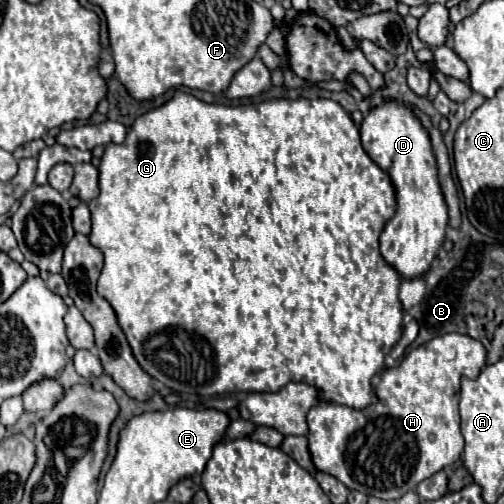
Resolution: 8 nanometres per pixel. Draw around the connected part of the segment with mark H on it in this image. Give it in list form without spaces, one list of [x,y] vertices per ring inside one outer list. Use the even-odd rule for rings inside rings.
[[[443,334],[443,336],[437,336],[435,340],[429,340],[427,344],[421,344],[417,348],[413,348],[409,354],[403,356],[403,360],[395,368],[387,368],[383,372],[379,384],[375,386],[375,394],[377,394],[379,402],[375,402],[375,404],[371,404],[363,410],[353,410],[353,408],[339,406],[339,404],[329,404],[329,402],[321,402],[321,404],[313,406],[307,414],[307,424],[309,424],[307,438],[309,438],[309,452],[311,452],[313,466],[319,472],[327,472],[327,474],[339,478],[349,490],[357,490],[357,492],[363,492],[363,494],[369,494],[369,496],[377,496],[381,500],[399,498],[405,492],[415,490],[415,486],[419,482],[423,482],[425,478],[431,478],[435,472],[439,472],[445,466],[451,466],[455,460],[459,460],[459,456],[463,452],[463,436],[461,436],[461,430],[459,430],[459,382],[461,382],[461,376],[479,376],[485,364],[487,364],[487,350],[479,340],[473,340],[467,334]]]

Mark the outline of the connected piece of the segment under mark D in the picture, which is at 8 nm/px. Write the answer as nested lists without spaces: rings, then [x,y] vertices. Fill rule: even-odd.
[[[385,100],[381,106],[375,106],[369,110],[369,114],[361,122],[361,142],[369,158],[385,172],[389,172],[395,192],[397,192],[397,212],[395,216],[385,224],[379,244],[381,244],[381,256],[403,276],[403,278],[415,278],[423,276],[433,258],[437,256],[445,230],[447,230],[447,204],[443,200],[439,180],[437,180],[437,164],[435,164],[435,154],[431,148],[431,138],[417,114],[407,108],[399,100]]]

